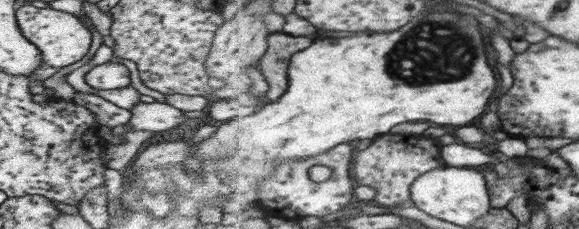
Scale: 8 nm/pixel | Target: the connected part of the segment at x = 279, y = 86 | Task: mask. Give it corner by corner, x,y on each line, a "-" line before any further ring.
272,33
269,49
260,60
261,71
269,82
265,99
278,101
289,87
289,66
292,57
308,48
316,40
311,36
292,36
288,33

